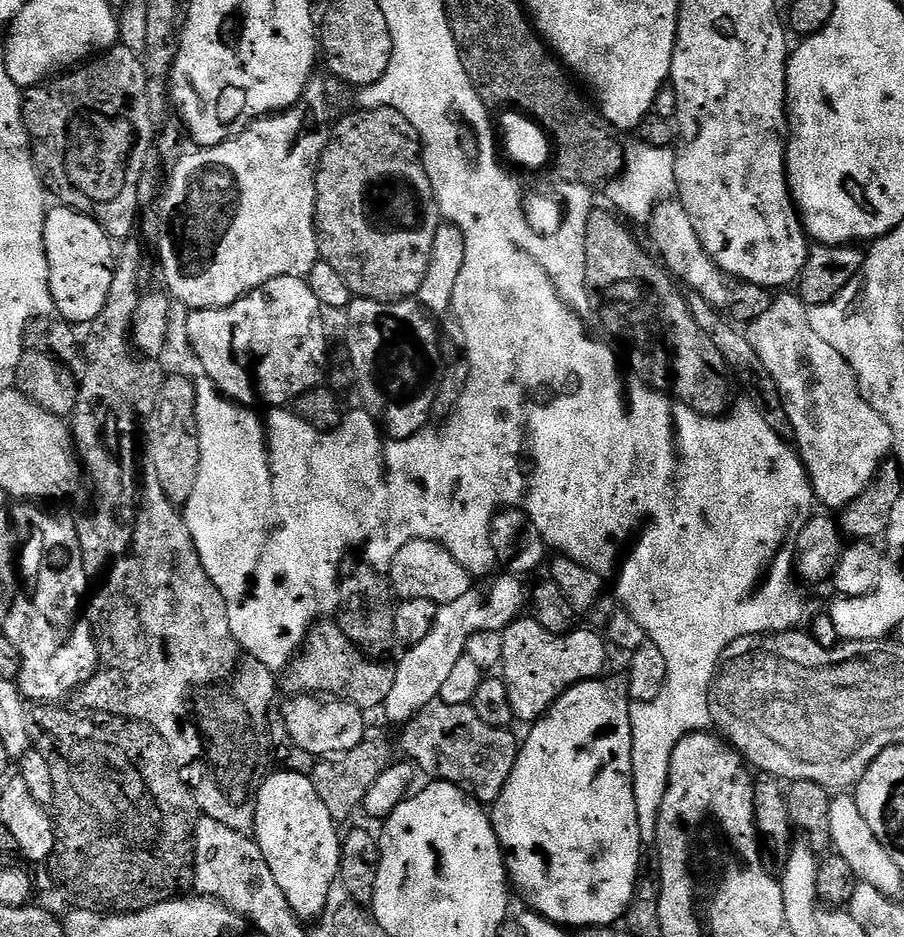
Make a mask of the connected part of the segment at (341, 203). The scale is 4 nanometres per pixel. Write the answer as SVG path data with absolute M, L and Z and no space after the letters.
M352 110L347 116L335 121L331 125L332 137L328 145L321 147L318 152L318 163L314 168L314 227L316 229L316 247L321 261L328 263L335 270L338 278L349 289L353 297L378 300L382 303L390 303L397 300L405 300L415 297L420 291L420 284L424 281L427 272L428 248L426 236L420 233L420 204L416 201L416 192L412 184L421 182L422 168L418 163L417 153L408 149L408 140L400 133L400 128L395 124L393 113L388 110L363 111Z

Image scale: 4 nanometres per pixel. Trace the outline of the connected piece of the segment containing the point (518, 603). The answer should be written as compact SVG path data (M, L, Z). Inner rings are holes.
M501 574L496 578L489 584L477 583L460 598L454 598L454 602L439 605L432 629L426 634L426 638L403 653L404 657L396 664L396 672L394 668L391 673L382 705L382 712L397 726L408 723L421 709L435 701L438 692L434 681L445 669L461 659L464 643L469 638L493 634L492 632L503 633L521 615L526 606L526 593L520 586L521 581L515 576Z

